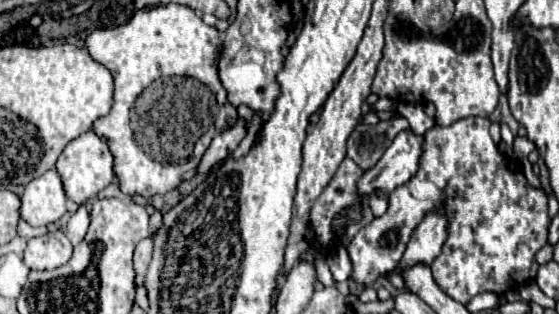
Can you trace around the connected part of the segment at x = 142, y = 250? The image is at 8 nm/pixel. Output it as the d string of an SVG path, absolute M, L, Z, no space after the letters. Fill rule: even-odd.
M152 235L144 237L136 245L136 251L134 251L134 271L136 271L136 283L138 285L144 281L144 275L146 275L148 263L150 263L150 257L152 257Z

